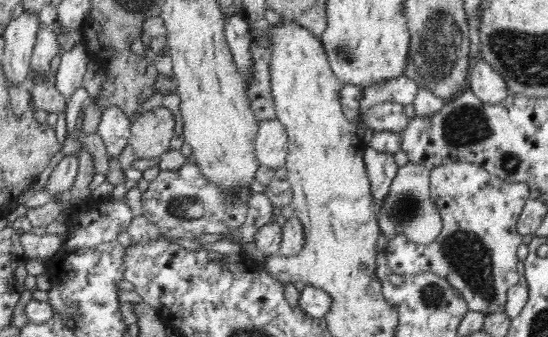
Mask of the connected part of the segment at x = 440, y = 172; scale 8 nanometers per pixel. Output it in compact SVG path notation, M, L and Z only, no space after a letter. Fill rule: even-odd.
M469 162L443 164L431 171L429 188L438 199L437 207L442 211L442 231L430 243L418 244L410 241L404 234L396 233L390 237L384 249L388 267L395 274L434 273L446 278L458 296L467 304L466 311L480 312L484 317L504 312L508 303L509 289L520 283L516 249L522 243L517 223L531 189L524 182L510 183Z

